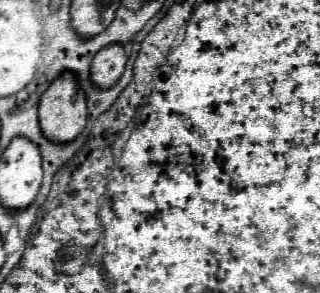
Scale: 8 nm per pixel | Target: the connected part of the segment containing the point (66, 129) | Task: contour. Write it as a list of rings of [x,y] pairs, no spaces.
[[[64,71],[54,79],[40,99],[40,127],[42,133],[54,143],[76,139],[86,127],[88,109],[84,91],[76,83],[72,71]]]

